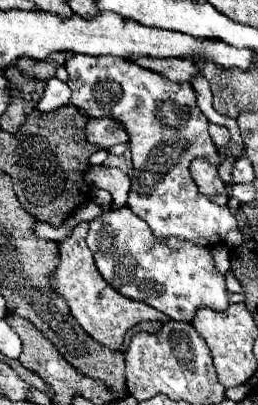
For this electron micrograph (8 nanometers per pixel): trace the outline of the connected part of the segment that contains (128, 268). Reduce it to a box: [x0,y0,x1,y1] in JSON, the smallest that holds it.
[87,207,229,321]

